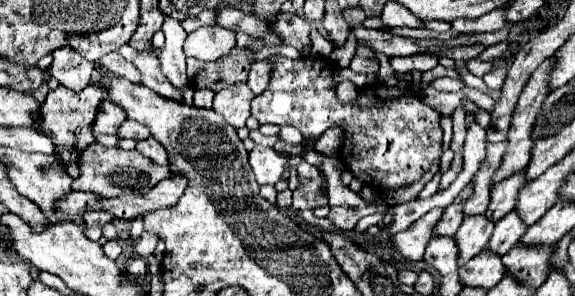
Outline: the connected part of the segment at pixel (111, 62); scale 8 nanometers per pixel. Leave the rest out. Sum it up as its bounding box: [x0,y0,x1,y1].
[99,51,141,85]

